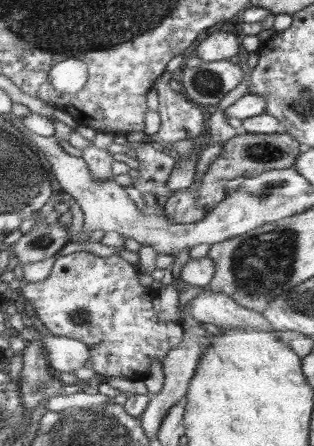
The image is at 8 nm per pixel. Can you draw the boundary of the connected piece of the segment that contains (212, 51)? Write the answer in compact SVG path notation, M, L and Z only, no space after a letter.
M215 28L198 43L196 55L203 61L224 61L241 55L242 49L238 35Z

